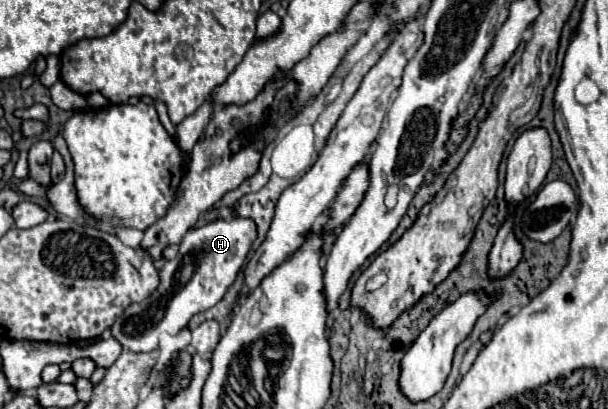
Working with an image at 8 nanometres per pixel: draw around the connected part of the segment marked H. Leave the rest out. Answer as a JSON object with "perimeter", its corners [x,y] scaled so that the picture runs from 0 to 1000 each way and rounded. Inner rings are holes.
{"perimeter":[[[382,535],[382,540],[349,540],[303,575],[296,614],[286,633],[250,633],[260,658],[263,697],[234,741],[217,741],[184,795],[184,824],[197,834],[204,858],[243,863],[260,853],[260,824],[273,809],[293,819],[309,785],[345,751],[352,751],[372,716],[372,707],[388,682],[405,619],[421,584],[421,550],[414,535]],[[319,619],[319,667],[313,687],[296,687],[299,677],[299,628]]]}

